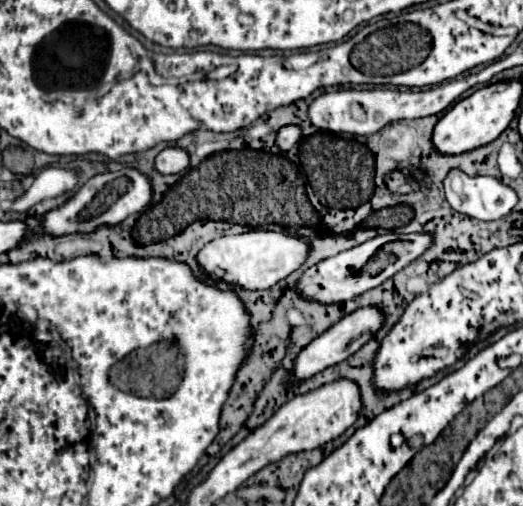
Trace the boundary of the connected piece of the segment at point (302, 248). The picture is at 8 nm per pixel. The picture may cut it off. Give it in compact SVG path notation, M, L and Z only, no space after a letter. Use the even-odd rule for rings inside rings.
M255 229L241 235L227 235L213 239L201 249L197 261L205 269L205 273L213 279L237 283L245 289L269 289L287 275L291 275L293 271L297 271L305 263L309 249L311 247L305 241L305 237L295 237L285 231Z

